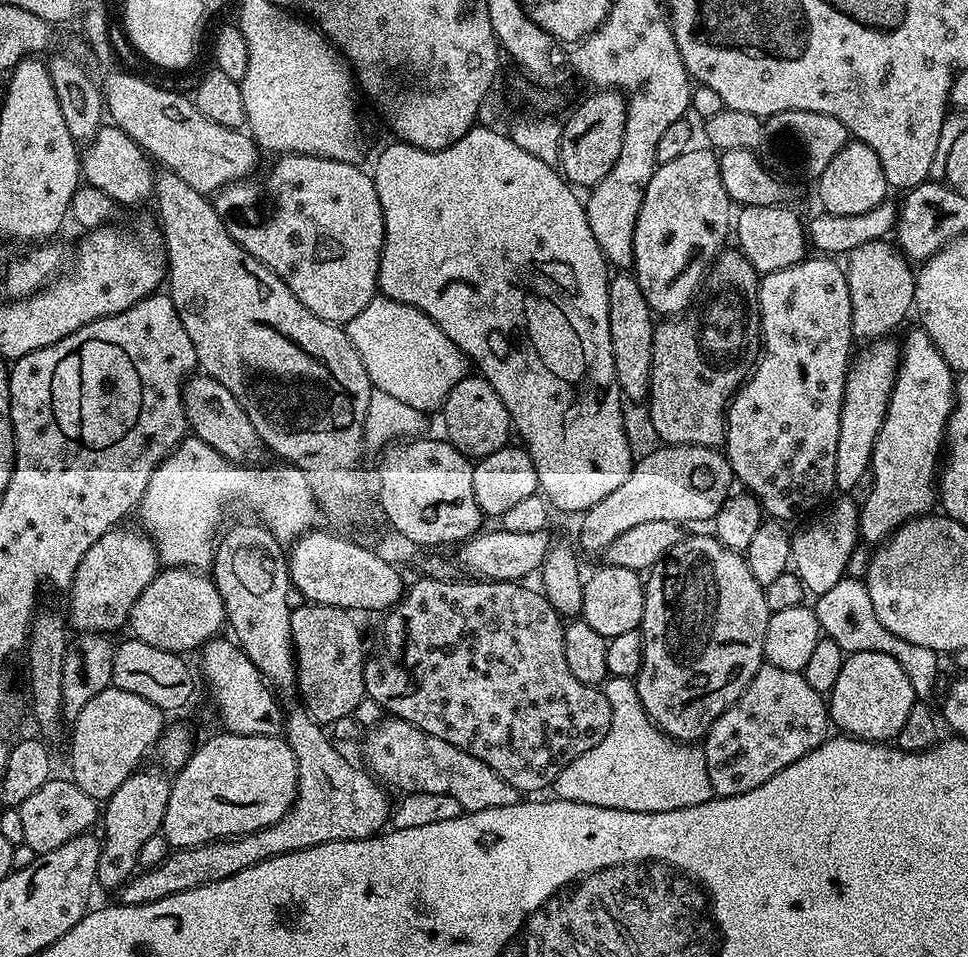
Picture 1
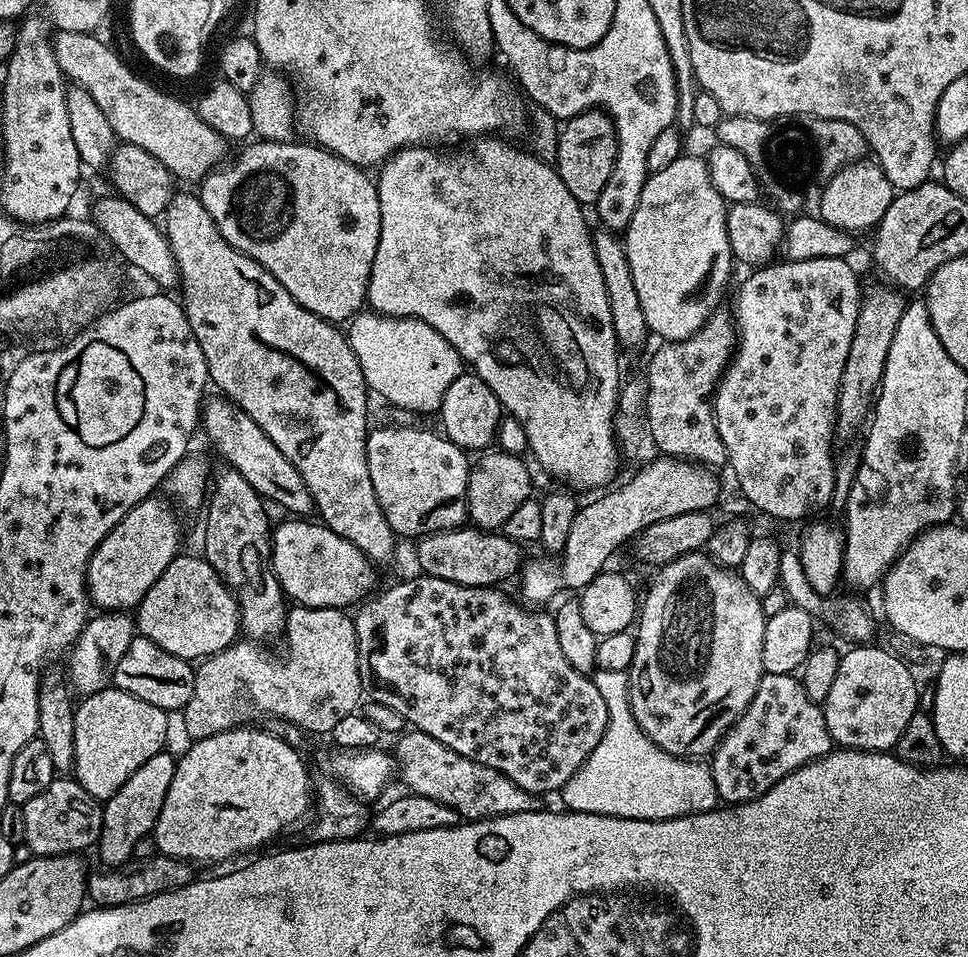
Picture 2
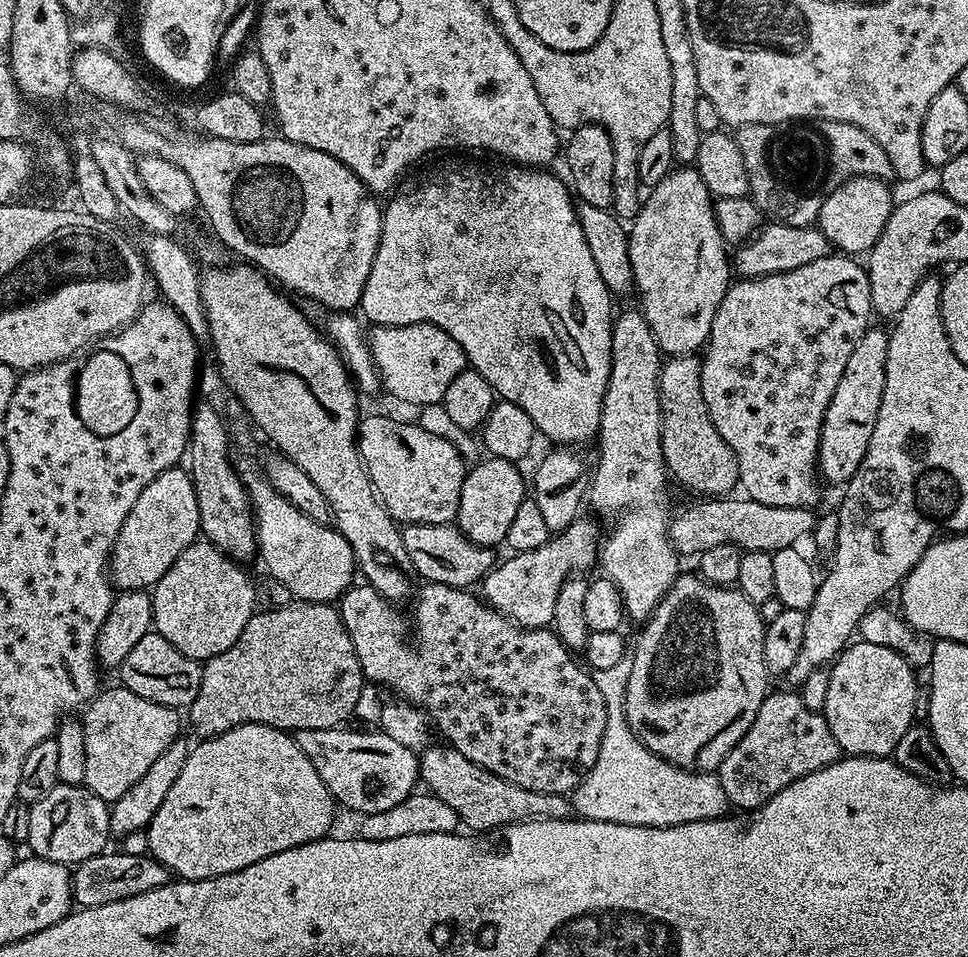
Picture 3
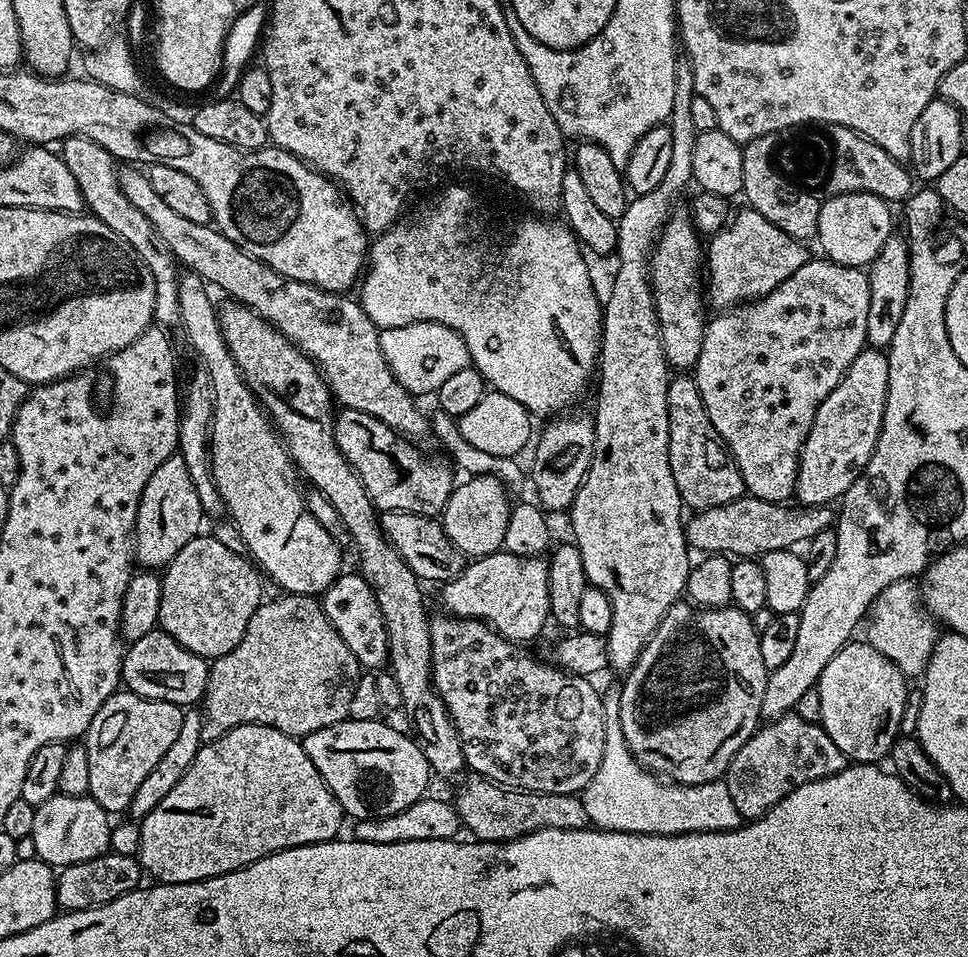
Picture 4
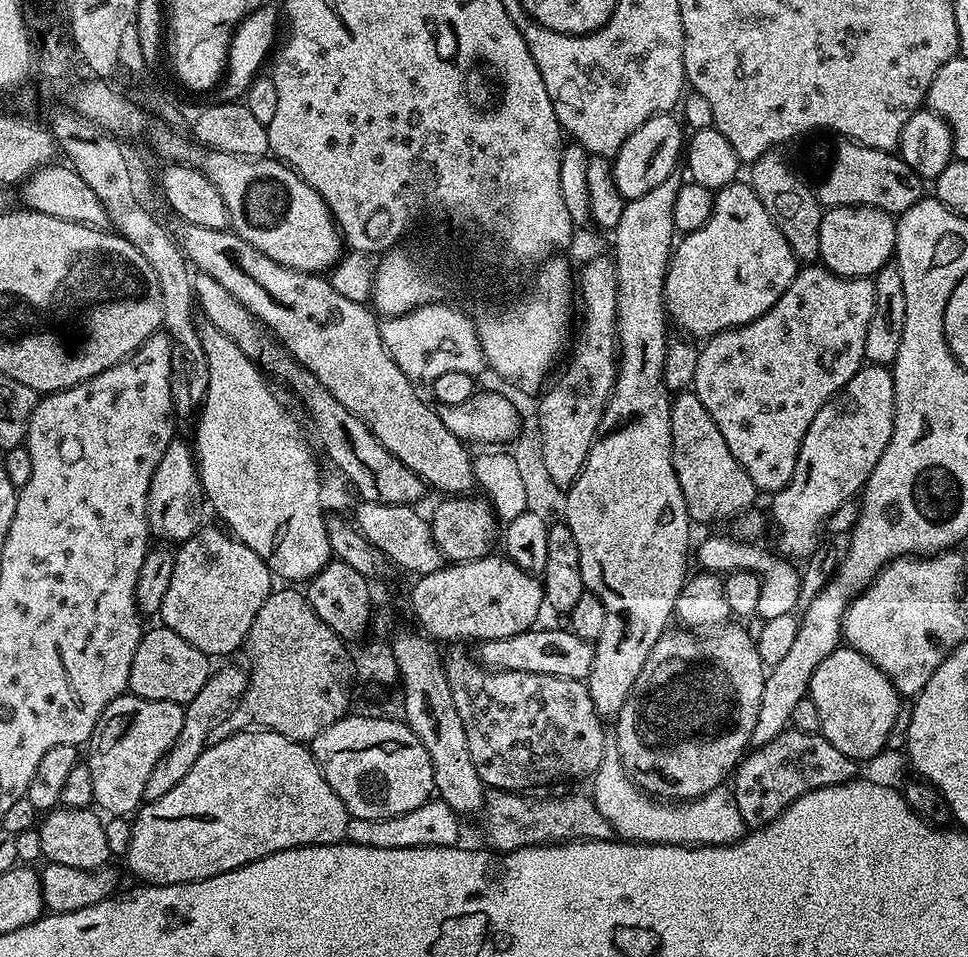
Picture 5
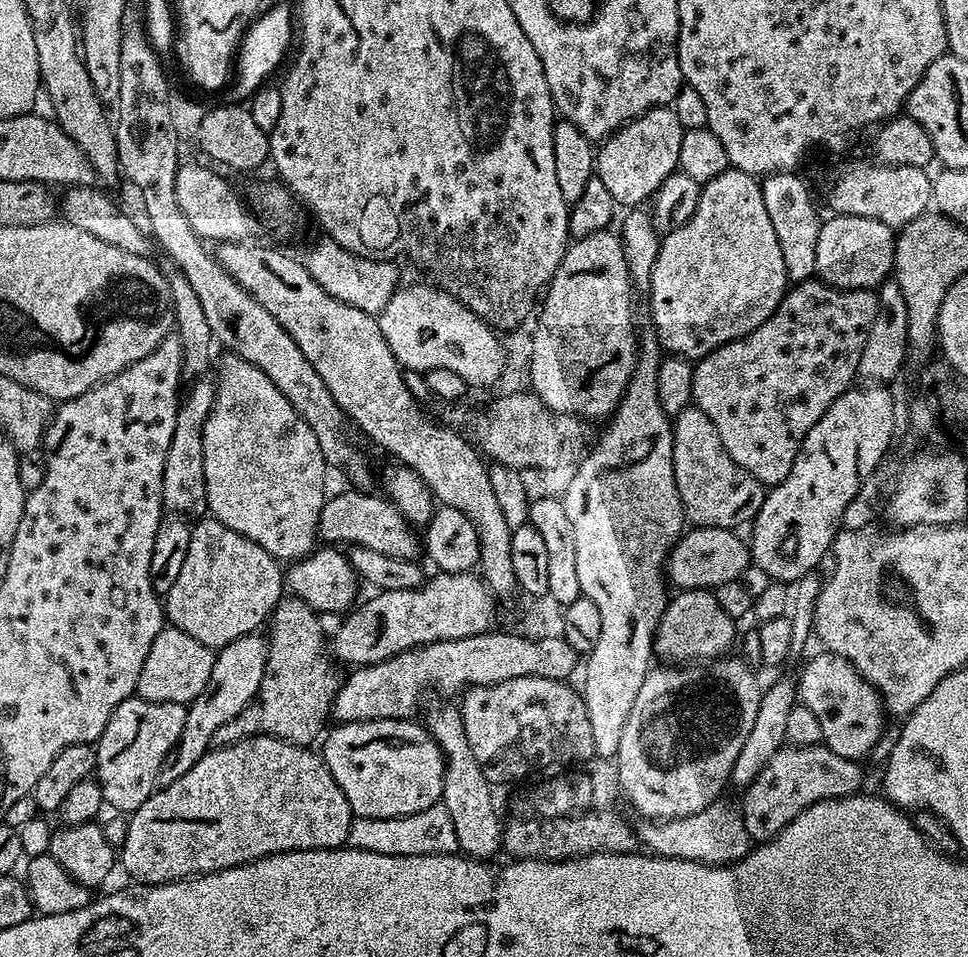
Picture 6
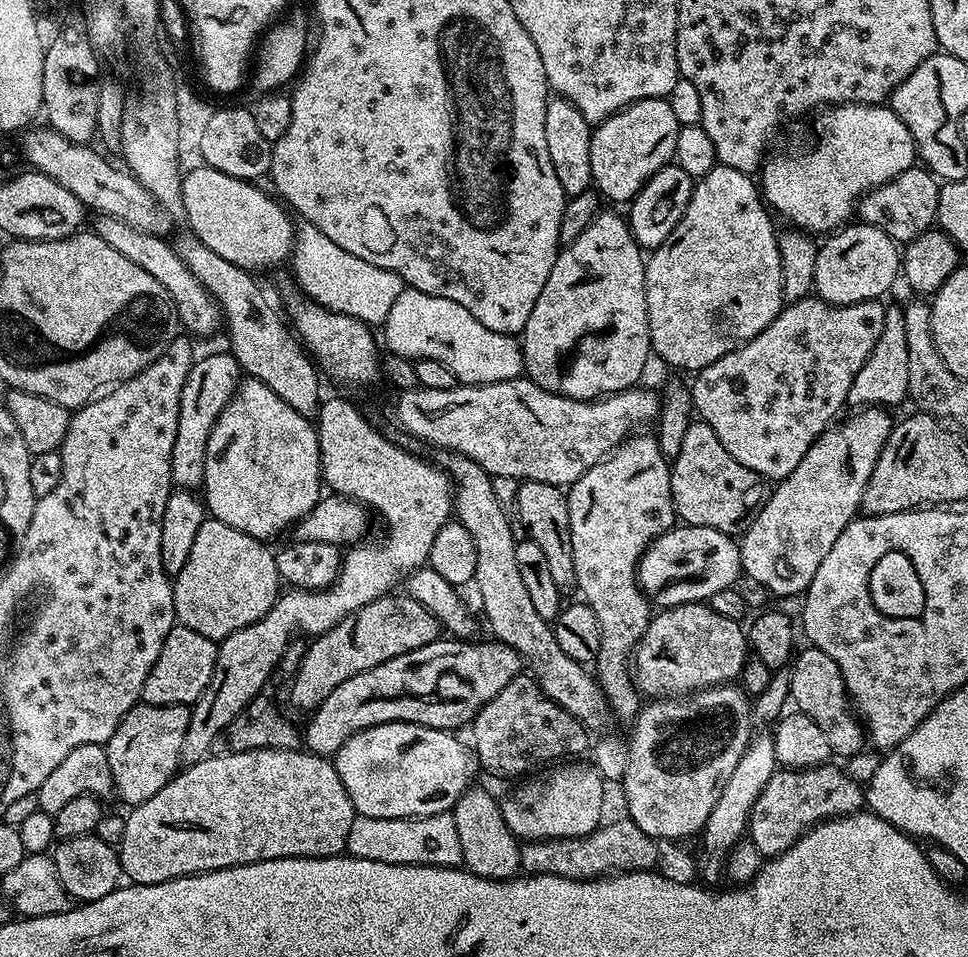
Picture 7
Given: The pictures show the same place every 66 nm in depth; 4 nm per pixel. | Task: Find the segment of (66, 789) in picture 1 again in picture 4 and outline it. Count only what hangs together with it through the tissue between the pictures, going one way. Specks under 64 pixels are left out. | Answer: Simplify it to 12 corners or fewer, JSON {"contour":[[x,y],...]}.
{"contour":[[94,798],[36,805],[36,859],[59,870],[109,851]]}

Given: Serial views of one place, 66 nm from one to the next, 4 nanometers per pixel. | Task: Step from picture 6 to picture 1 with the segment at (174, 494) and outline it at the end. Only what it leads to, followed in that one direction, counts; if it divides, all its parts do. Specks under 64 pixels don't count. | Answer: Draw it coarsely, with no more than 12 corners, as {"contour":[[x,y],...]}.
{"contour":[[102,534],[67,589],[77,633],[116,634],[161,571],[152,537]]}

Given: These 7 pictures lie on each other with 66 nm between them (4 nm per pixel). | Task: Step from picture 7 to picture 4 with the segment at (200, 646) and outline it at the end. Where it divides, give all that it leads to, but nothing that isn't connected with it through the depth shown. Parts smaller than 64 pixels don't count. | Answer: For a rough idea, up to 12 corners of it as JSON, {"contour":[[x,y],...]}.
{"contour":[[153,630],[127,645],[123,687],[192,706],[209,661]]}

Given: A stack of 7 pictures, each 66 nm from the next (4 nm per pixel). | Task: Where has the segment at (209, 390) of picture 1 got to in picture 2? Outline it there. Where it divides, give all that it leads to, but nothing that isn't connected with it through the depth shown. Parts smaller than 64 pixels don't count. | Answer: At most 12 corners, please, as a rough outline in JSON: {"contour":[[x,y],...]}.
{"contour":[[223,395],[203,401],[209,442],[293,517],[316,503],[290,458]]}

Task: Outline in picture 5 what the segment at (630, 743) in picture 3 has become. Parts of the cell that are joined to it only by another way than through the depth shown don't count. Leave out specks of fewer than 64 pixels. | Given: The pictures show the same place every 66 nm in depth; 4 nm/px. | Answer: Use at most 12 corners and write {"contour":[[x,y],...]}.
{"contour":[[605,743],[590,799],[624,842],[736,844],[731,787],[665,802]]}

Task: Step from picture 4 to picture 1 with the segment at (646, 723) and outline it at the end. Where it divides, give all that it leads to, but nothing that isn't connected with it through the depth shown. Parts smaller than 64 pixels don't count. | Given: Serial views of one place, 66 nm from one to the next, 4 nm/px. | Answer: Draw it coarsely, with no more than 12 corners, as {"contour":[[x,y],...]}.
{"contour":[[715,535],[644,580],[646,714],[703,741],[765,663],[765,585]]}

